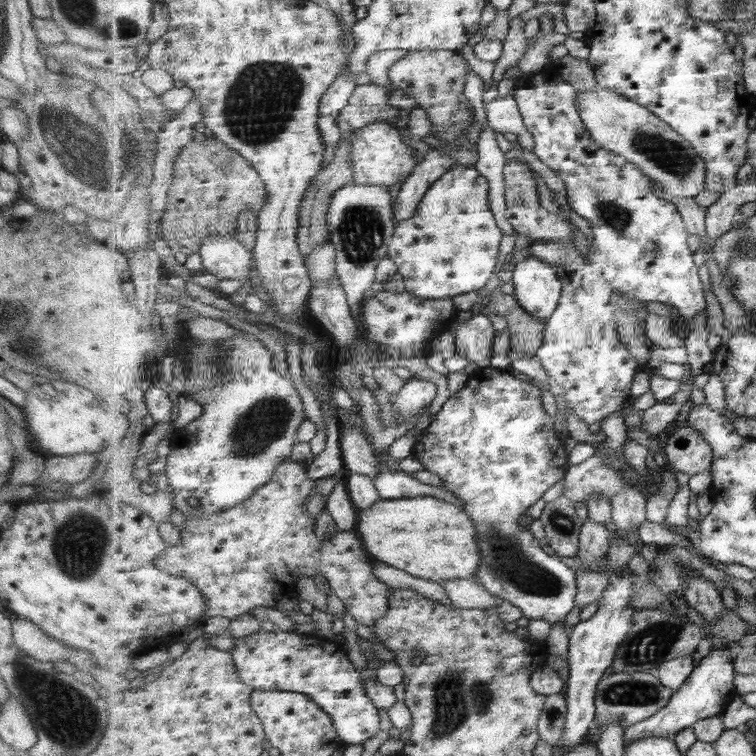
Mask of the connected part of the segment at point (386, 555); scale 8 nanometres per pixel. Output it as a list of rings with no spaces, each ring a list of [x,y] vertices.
[[[433,496],[381,500],[372,508],[359,511],[360,522],[356,528],[364,547],[375,561],[386,563],[417,577],[431,580],[439,585],[455,578],[474,578],[482,562],[478,544],[476,522],[460,506],[439,501]]]

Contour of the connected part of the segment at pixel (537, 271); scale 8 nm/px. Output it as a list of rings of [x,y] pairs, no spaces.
[[[531,254],[513,268],[514,295],[529,314],[548,320],[559,304],[563,282],[558,269]]]

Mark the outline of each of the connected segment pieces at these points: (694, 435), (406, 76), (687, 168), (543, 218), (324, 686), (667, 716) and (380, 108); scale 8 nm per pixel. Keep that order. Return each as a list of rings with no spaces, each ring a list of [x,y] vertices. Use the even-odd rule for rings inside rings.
[[[686,421],[685,425],[671,432],[666,442],[664,450],[665,458],[667,459],[667,466],[670,469],[679,472],[684,472],[689,476],[695,476],[699,472],[710,470],[713,462],[713,446],[701,436],[699,430],[695,430],[693,426],[689,426]]]
[[[409,51],[390,71],[390,83],[401,89],[409,98],[416,101],[416,106],[425,109],[432,123],[431,135],[445,143],[440,150],[455,160],[455,165],[475,166],[479,162],[478,146],[472,144],[466,136],[469,126],[475,122],[473,110],[465,98],[465,82],[472,71],[460,52]]]
[[[599,83],[587,91],[579,92],[577,108],[599,147],[637,164],[650,179],[660,183],[665,193],[671,193],[675,198],[694,198],[706,191],[706,160],[700,158],[692,145],[660,116]]]
[[[510,159],[504,168],[504,174],[507,184],[507,218],[519,237],[527,236],[533,240],[546,242],[572,241],[571,222],[567,222],[541,206],[539,188],[537,188],[539,182],[533,171],[521,164],[519,159]]]
[[[275,629],[255,632],[237,639],[237,647],[231,652],[241,680],[245,681],[245,684],[254,687],[255,691],[299,692],[309,696],[314,703],[320,705],[325,712],[329,713],[329,716],[332,716],[334,728],[338,730],[341,740],[347,742],[347,746],[367,742],[369,738],[373,738],[377,732],[381,731],[383,713],[368,697],[368,692],[365,687],[363,688],[364,684],[361,684],[361,674],[351,664],[343,644],[309,632],[296,634]]]
[[[726,640],[725,643],[716,643],[715,648],[706,657],[698,658],[698,663],[689,680],[674,692],[667,707],[661,708],[657,714],[639,724],[627,727],[625,730],[625,746],[631,741],[643,739],[643,737],[670,737],[672,738],[683,728],[693,727],[701,719],[720,715],[726,706],[735,698],[735,659],[731,654],[733,641]]]
[[[358,86],[350,98],[350,103],[343,108],[338,118],[344,134],[351,134],[357,128],[363,128],[373,122],[392,121],[397,110],[387,103],[389,88],[385,86]]]

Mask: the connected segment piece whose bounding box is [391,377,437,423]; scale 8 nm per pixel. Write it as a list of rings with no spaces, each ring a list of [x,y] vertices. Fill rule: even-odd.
[[[427,377],[407,380],[405,386],[393,396],[393,405],[399,411],[399,423],[413,418],[418,410],[427,408],[437,396],[437,384]]]

